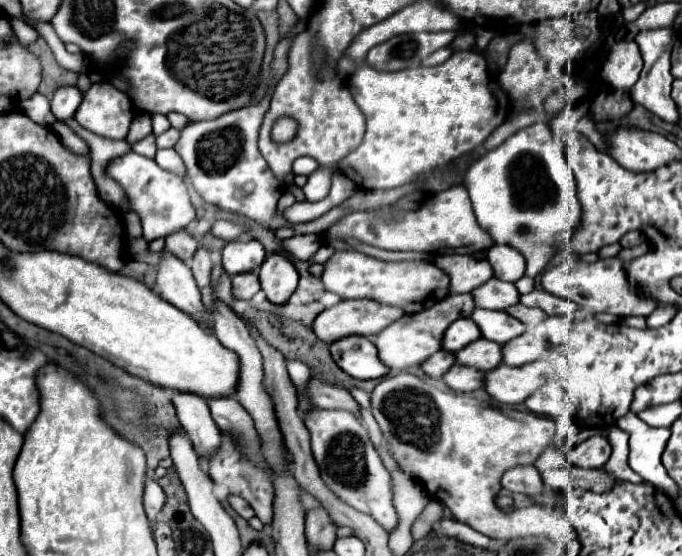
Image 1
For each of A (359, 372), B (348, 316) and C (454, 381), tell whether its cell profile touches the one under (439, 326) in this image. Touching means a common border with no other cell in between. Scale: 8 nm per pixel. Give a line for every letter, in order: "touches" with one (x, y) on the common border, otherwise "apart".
A: touches (378, 356)
B: touches (391, 323)
C: apart

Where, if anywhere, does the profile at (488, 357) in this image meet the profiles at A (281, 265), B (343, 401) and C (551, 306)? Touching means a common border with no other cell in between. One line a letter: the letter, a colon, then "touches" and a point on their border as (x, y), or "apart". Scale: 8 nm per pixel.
A: apart
B: apart
C: apart

